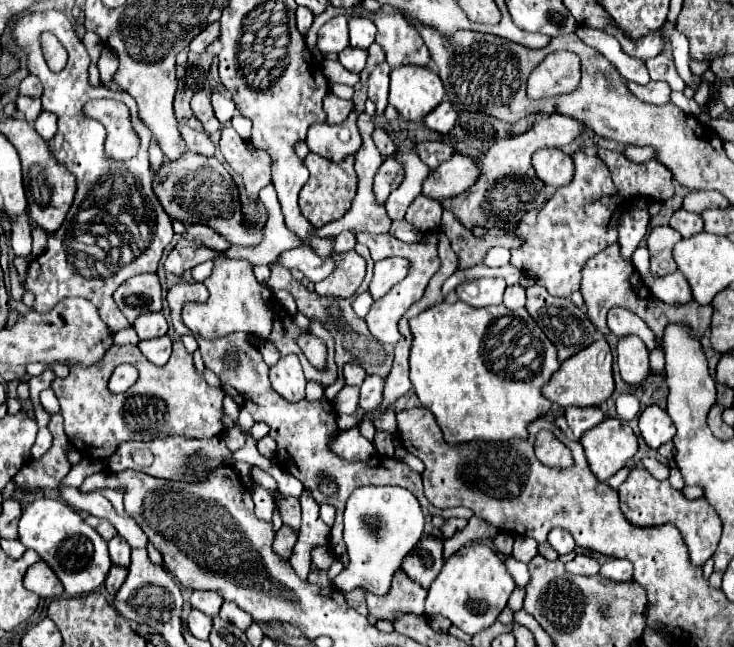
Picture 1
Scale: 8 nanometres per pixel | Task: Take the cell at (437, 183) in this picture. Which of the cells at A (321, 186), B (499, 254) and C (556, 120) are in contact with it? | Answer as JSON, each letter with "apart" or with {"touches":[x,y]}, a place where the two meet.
{"A":"apart","B":"apart","C":{"touches":[468,188]}}

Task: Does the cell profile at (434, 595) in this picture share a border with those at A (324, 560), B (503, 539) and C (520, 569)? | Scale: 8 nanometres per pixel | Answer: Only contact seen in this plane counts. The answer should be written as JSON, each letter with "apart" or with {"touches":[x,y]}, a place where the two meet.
{"A":"apart","B":{"touches":[494,548]},"C":{"touches":[509,574]}}

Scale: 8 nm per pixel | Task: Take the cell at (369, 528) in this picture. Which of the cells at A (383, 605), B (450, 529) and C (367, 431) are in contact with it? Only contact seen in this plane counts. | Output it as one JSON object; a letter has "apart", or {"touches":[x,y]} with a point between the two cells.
{"A":{"touches":[388,590]},"B":"apart","C":"apart"}

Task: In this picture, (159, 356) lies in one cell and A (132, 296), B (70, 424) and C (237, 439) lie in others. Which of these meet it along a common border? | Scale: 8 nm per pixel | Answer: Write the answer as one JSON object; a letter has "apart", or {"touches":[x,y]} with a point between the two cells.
{"A":"apart","B":{"touches":[151,361]},"C":"apart"}

